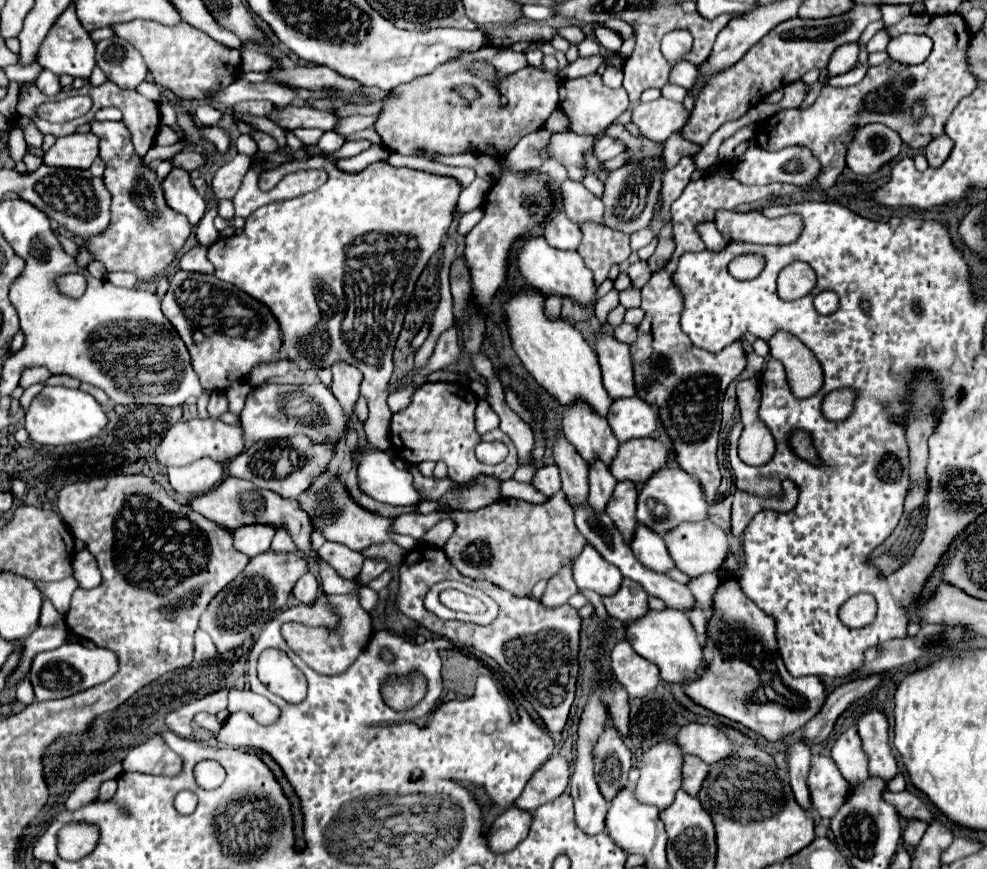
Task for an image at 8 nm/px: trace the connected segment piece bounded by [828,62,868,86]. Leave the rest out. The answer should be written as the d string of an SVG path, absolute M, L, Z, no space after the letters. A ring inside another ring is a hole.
M858 62L852 70L840 74L836 78L830 78L828 84L832 84L832 86L850 86L850 84L856 84L856 82L860 82L866 76L866 70L868 70L868 64L860 64Z

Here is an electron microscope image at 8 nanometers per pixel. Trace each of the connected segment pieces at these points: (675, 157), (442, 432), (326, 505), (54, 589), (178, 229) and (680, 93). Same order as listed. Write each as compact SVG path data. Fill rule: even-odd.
M681 131L676 136L670 136L666 142L664 142L664 148L662 148L662 160L666 160L666 170L674 168L678 164L678 160L686 154L696 154L698 148L690 142L686 142L682 138Z
M426 382L414 394L410 406L392 416L392 432L390 442L396 458L404 460L406 464L420 464L426 460L444 462L448 466L448 474L452 482L470 482L476 476L494 476L498 480L510 480L518 468L516 464L516 448L512 440L499 428L484 435L478 434L474 428L474 408L476 396L474 392L458 382ZM480 440L502 440L508 446L508 458L496 466L478 462L474 454L474 446Z
M322 474L316 478L316 482L312 484L312 488L308 490L308 494L302 494L298 498L298 502L302 504L302 508L308 512L308 514L322 514L314 526L318 526L326 540L330 542L340 542L344 546L348 546L350 550L362 552L372 544L378 544L378 542L386 542L386 540L396 540L404 550L414 550L416 548L416 540L414 538L408 538L408 536L394 536L388 532L392 520L390 518L382 518L378 514L372 514L364 508L360 508L358 504L352 502L352 498L348 496L346 488L340 484L340 480L334 476L334 474Z
M68 576L64 580L58 580L58 582L34 582L36 588L52 600L54 608L62 614L68 612L68 606L70 606L70 598L74 594L74 590L78 588L78 580L74 576Z
M90 122L90 132L100 138L100 158L106 162L104 184L112 194L112 220L104 234L90 240L90 250L108 272L134 272L140 280L162 274L182 250L192 228L186 216L174 212L162 194L156 174L142 166L122 122Z
M668 84L668 86L662 88L662 96L664 98L672 98L676 102L682 102L684 96L686 96L686 92L688 92L686 88L680 88L680 86L674 86L674 84Z

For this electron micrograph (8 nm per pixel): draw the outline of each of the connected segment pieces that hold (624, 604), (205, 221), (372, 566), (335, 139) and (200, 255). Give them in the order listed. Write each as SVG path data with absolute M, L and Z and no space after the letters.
M624 580L620 590L612 598L602 598L602 602L606 612L622 624L630 624L630 620L638 620L648 612L648 596L632 580Z
M212 196L210 200L208 200L208 204L210 204L210 208L208 208L208 212L204 214L204 218L200 220L200 224L196 226L196 230L194 230L194 234L198 236L198 242L202 244L202 246L212 246L216 240L218 240L218 236L220 236L220 232L214 228L214 218L216 218L216 214L218 214L218 200Z
M368 558L368 560L364 562L364 568L362 568L360 576L356 576L356 580L366 586L370 580L378 578L386 568L388 568L388 562L386 562L386 560L370 560L370 558Z
M324 132L324 136L316 142L316 146L318 146L322 152L334 152L334 150L338 150L342 144L344 144L344 136L338 136L338 134L334 134L334 132Z
M204 248L188 250L180 260L180 268L188 272L202 272L202 274L214 272L214 266L208 262L208 258L204 258Z

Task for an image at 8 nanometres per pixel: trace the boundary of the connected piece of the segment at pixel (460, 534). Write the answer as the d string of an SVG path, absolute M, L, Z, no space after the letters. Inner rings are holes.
M564 492L550 496L546 504L502 498L486 508L450 514L450 518L456 522L456 530L444 552L458 572L468 578L488 580L516 596L530 596L538 580L550 580L564 564L574 562L586 546Z

